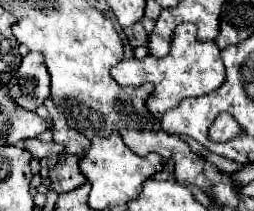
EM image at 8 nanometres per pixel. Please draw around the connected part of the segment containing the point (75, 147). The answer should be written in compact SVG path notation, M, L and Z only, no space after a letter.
M50 99L44 101L48 113L50 113L50 119L52 119L52 133L54 133L54 141L64 145L64 155L82 155L84 147L88 147L88 139L78 133L76 129L70 129L66 125L66 119L64 115L60 115L60 111L54 109L54 103Z

